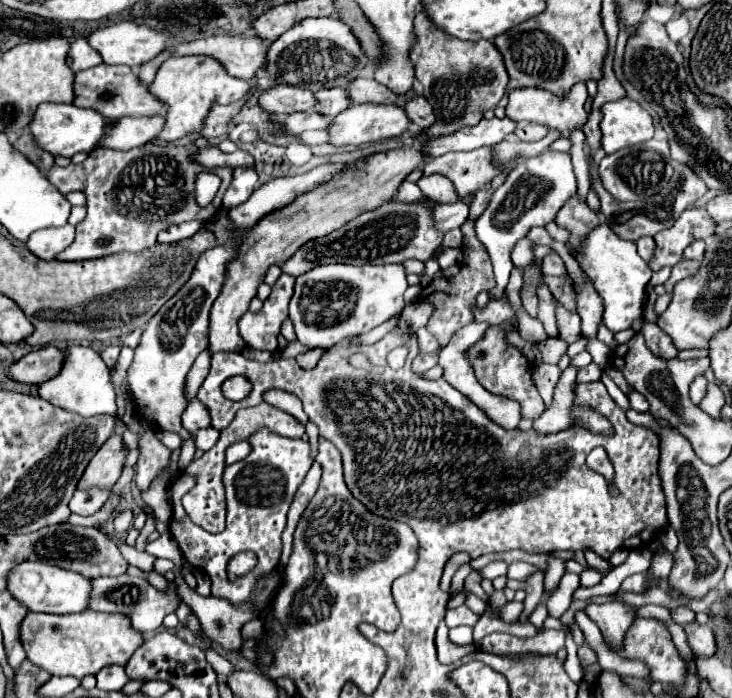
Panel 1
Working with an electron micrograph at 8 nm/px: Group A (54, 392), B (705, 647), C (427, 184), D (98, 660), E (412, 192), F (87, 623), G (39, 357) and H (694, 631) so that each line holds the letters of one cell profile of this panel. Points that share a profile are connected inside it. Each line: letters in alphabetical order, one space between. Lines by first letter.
A
B H
C
D F
E
G

